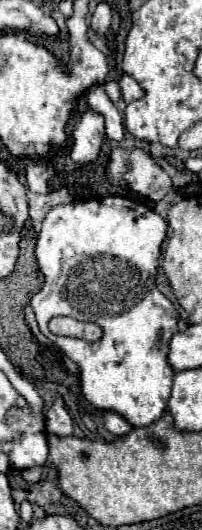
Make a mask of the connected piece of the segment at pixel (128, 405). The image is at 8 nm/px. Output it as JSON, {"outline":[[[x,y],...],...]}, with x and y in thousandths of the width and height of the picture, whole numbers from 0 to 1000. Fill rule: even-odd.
{"outline":[[[535,370],[535,374],[495,374],[495,377],[426,377],[426,381],[347,381],[347,385],[317,385],[317,389],[277,389],[238,400],[238,408],[218,411],[218,423],[208,423],[208,438],[188,445],[188,457],[178,457],[178,487],[188,487],[188,502],[198,509],[218,513],[228,521],[228,532],[208,540],[208,547],[158,558],[149,566],[149,577],[168,581],[168,592],[178,592],[178,604],[188,604],[188,615],[198,615],[198,626],[257,642],[277,653],[297,653],[327,672],[347,672],[386,691],[396,691],[396,725],[406,725],[406,743],[416,751],[495,770],[495,774],[554,774],[574,781],[594,781],[604,789],[624,789],[653,804],[743,804],[752,796],[772,796],[812,770],[822,770],[822,758],[842,751],[842,736],[851,736],[851,713],[861,713],[861,694],[832,687],[832,649],[792,638],[792,623],[802,619],[851,619],[861,608],[871,608],[871,581],[861,574],[772,543],[772,506],[782,506],[782,487],[792,487],[792,464],[822,449],[822,419],[802,408],[782,408],[762,396],[723,392],[713,385],[683,385],[663,377],[634,377],[634,374],[604,374],[604,370]],[[267,596],[347,596],[347,600],[376,600],[376,604],[406,604],[406,608],[465,608],[505,619],[515,634],[505,642],[485,645],[426,645],[426,642],[386,642],[386,638],[327,638],[327,634],[267,634],[248,623],[238,623],[238,608],[248,600]]]}

